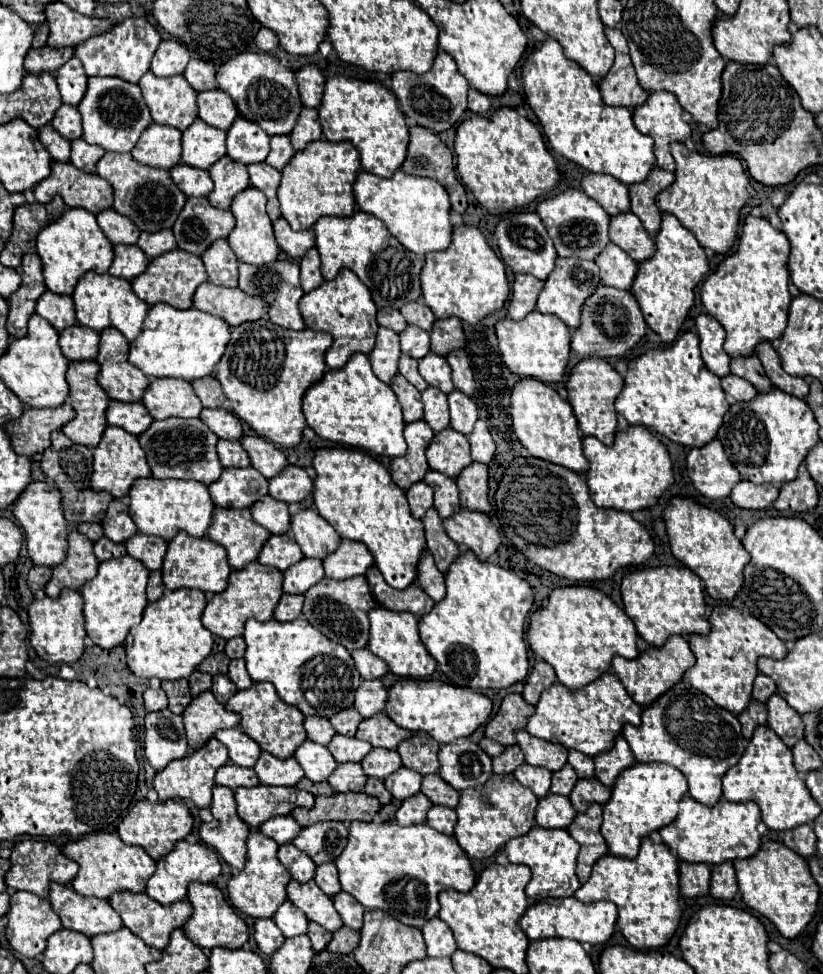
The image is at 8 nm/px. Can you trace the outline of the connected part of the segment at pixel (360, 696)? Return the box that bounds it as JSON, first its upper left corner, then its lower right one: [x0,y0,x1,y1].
[354,680,388,718]

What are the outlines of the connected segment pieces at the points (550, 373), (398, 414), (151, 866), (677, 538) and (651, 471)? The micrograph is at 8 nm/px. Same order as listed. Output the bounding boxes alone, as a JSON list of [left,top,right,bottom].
[[496,310,570,384],[304,354,406,458],[62,832,156,900],[664,498,750,600],[584,426,674,512]]

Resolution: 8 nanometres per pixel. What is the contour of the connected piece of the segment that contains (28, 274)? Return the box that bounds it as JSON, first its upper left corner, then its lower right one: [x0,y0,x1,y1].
[6,254,46,338]

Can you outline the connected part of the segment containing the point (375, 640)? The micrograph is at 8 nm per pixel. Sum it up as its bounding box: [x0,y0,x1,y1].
[368,608,436,678]

